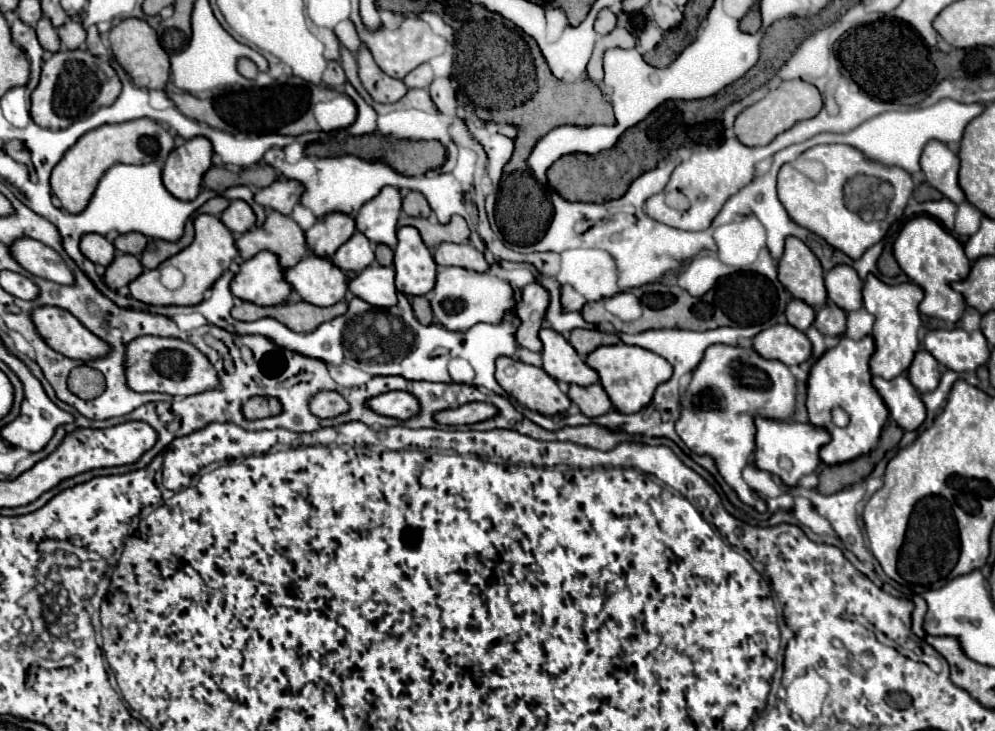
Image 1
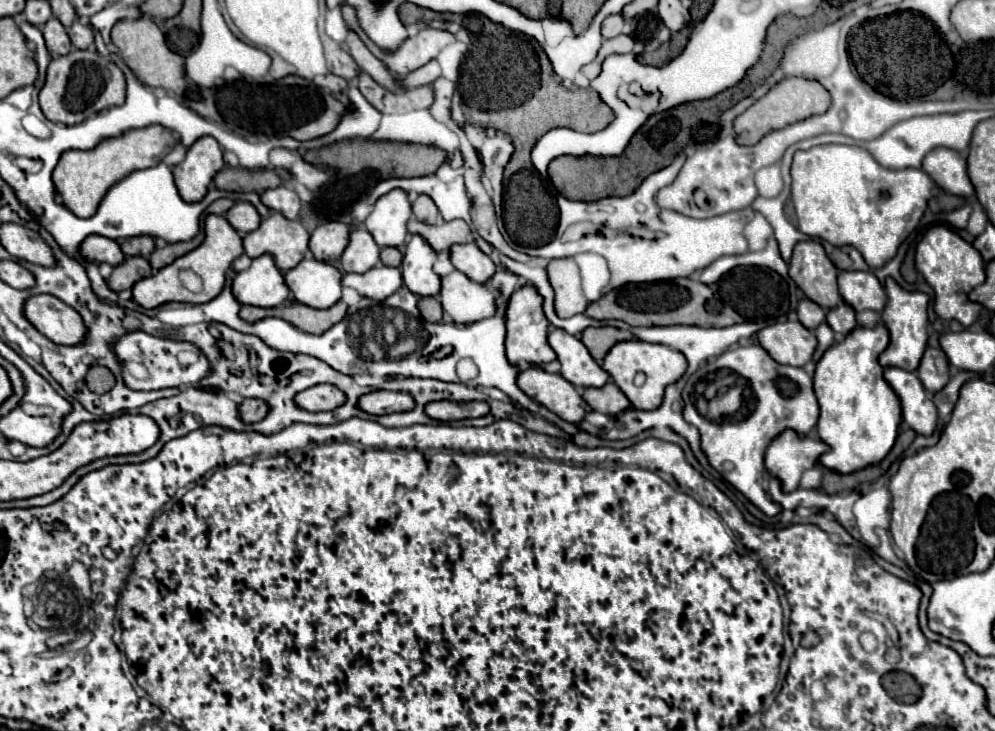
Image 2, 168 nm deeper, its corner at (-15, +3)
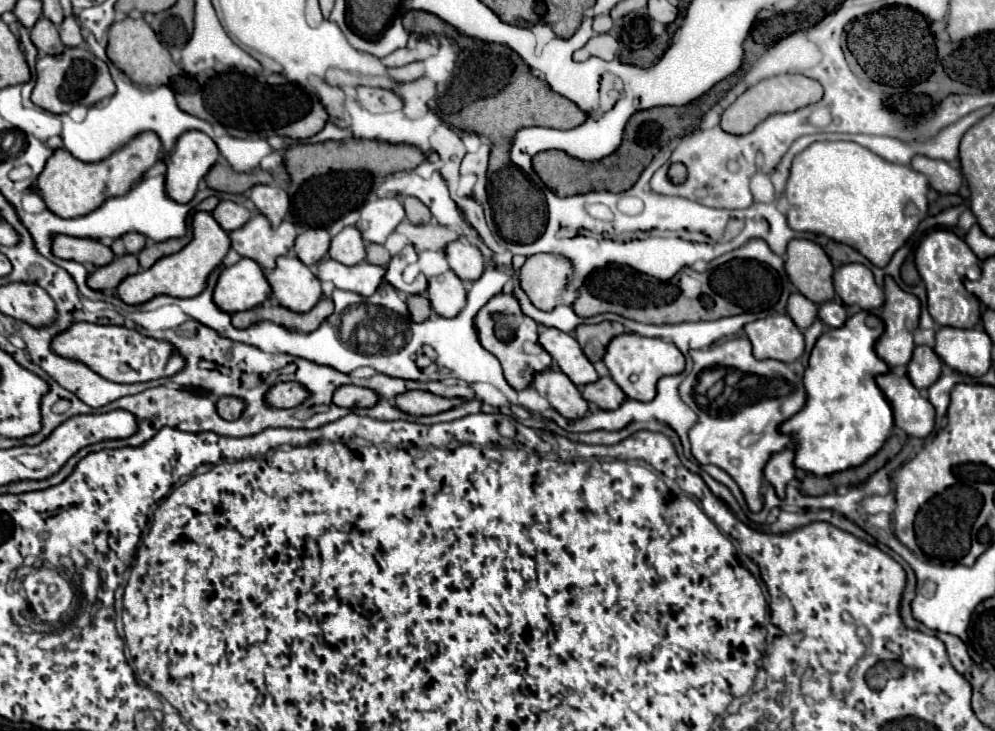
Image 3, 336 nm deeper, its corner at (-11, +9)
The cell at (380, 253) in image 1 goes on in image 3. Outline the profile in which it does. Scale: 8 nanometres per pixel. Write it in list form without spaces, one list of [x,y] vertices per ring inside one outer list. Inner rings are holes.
[[[368,243],[366,245],[366,261],[368,263],[374,263],[374,265],[380,265],[380,267],[386,267],[388,261],[390,261],[390,253],[384,245],[378,245],[378,243]]]

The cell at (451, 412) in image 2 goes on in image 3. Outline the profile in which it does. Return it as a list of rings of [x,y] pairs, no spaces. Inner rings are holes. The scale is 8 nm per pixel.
[[[408,391],[396,397],[396,407],[410,415],[436,415],[440,411],[448,411],[464,403],[464,399],[446,399],[428,391]]]

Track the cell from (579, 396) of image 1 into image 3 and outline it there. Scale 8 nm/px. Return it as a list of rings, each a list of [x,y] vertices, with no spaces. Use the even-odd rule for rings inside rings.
[[[600,377],[596,383],[584,385],[582,395],[586,401],[598,405],[600,409],[618,409],[626,399],[624,391],[612,381],[612,377]]]

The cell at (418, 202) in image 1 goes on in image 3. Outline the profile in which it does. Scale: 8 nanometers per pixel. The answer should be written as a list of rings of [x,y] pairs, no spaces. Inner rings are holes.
[[[402,197],[402,205],[404,205],[408,221],[412,221],[414,225],[428,223],[432,219],[430,209],[420,199],[416,199],[416,197]]]

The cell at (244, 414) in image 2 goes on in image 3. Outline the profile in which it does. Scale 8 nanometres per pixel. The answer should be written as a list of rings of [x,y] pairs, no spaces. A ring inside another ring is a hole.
[[[220,397],[220,399],[216,401],[218,413],[220,413],[224,419],[228,419],[228,421],[238,419],[238,417],[242,415],[244,407],[246,407],[244,401],[238,399],[238,397]]]

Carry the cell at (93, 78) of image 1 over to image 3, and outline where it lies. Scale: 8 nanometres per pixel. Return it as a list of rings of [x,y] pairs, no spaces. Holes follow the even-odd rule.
[[[66,47],[62,55],[44,55],[36,63],[36,85],[32,91],[32,103],[50,113],[68,113],[74,105],[94,105],[116,93],[116,85],[110,77],[108,65],[98,59],[90,49]]]

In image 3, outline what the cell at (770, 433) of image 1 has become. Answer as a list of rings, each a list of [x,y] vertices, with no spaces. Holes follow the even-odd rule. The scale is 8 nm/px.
[[[784,449],[780,453],[774,453],[766,467],[764,467],[764,477],[766,481],[770,481],[776,489],[776,495],[780,499],[784,499],[784,487],[788,485],[788,481],[794,479],[794,457],[796,457],[796,451],[794,449]]]

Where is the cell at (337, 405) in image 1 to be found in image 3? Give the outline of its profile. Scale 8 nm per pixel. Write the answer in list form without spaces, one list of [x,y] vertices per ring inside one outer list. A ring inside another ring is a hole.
[[[278,383],[266,393],[266,401],[272,407],[288,409],[304,403],[310,397],[310,391],[300,383]]]

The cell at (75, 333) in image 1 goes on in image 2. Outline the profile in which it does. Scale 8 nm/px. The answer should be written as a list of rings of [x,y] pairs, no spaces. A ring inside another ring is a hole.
[[[32,295],[24,303],[24,317],[52,343],[78,345],[86,327],[82,317],[54,295]]]

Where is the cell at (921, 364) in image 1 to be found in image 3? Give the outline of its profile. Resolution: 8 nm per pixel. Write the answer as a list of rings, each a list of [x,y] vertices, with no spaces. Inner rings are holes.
[[[920,345],[914,349],[912,361],[908,363],[908,377],[916,389],[928,389],[942,373],[942,361],[932,347]]]

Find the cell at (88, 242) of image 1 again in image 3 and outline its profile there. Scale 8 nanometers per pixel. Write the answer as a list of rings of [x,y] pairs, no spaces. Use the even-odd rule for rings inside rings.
[[[56,235],[52,243],[52,253],[60,259],[72,259],[78,263],[92,263],[96,267],[108,265],[114,259],[110,247],[96,239],[82,239],[70,235]]]

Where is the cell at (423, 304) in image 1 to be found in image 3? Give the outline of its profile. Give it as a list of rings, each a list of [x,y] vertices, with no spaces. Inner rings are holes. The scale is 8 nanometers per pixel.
[[[408,295],[406,303],[408,303],[408,309],[410,309],[412,321],[416,321],[416,323],[426,321],[430,317],[430,313],[432,313],[430,299],[424,297],[424,295]]]

